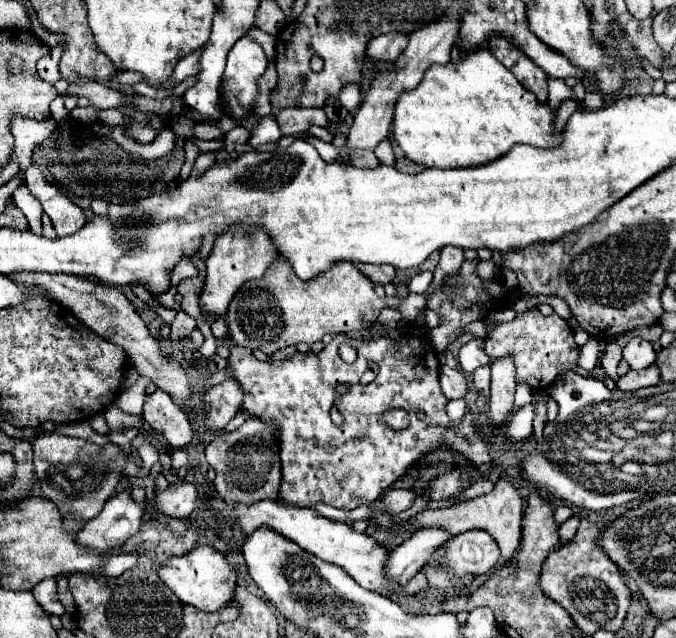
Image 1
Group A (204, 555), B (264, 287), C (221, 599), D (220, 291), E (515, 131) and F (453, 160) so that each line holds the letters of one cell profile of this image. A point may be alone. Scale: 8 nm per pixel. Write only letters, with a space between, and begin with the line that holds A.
A C
B
D
E F

